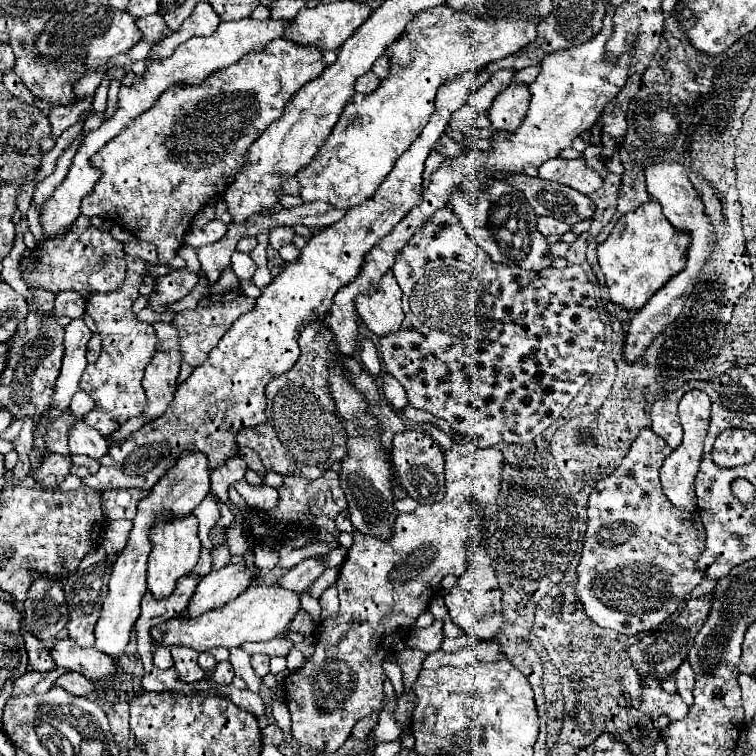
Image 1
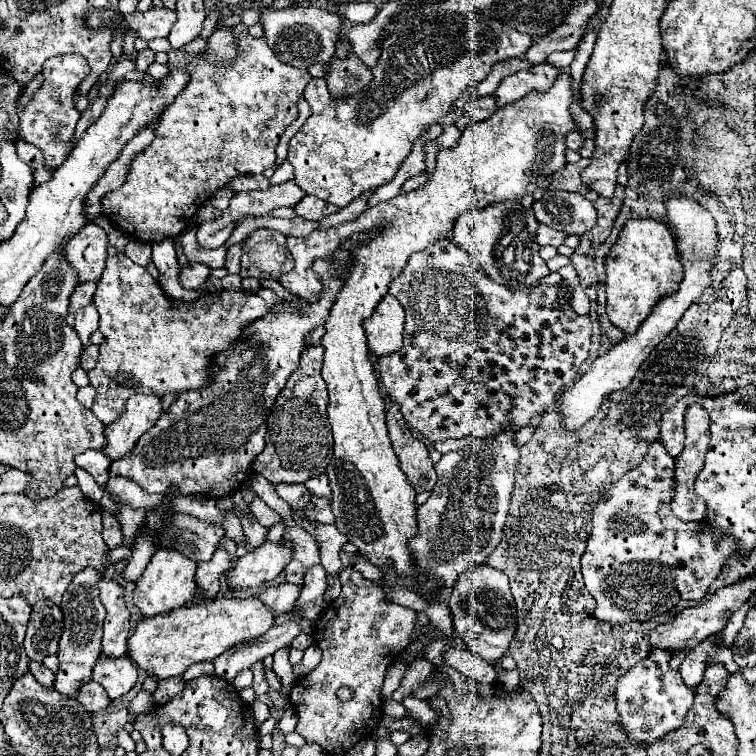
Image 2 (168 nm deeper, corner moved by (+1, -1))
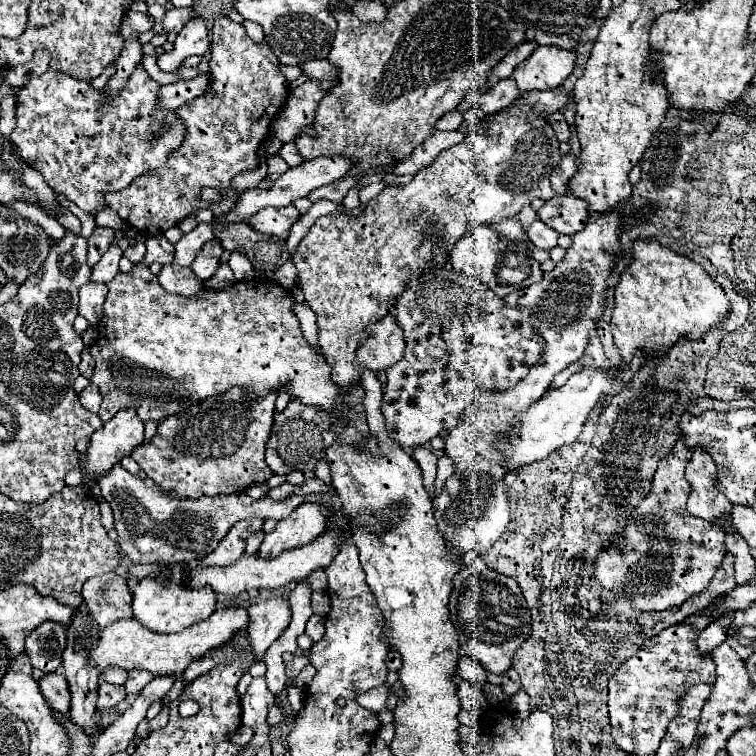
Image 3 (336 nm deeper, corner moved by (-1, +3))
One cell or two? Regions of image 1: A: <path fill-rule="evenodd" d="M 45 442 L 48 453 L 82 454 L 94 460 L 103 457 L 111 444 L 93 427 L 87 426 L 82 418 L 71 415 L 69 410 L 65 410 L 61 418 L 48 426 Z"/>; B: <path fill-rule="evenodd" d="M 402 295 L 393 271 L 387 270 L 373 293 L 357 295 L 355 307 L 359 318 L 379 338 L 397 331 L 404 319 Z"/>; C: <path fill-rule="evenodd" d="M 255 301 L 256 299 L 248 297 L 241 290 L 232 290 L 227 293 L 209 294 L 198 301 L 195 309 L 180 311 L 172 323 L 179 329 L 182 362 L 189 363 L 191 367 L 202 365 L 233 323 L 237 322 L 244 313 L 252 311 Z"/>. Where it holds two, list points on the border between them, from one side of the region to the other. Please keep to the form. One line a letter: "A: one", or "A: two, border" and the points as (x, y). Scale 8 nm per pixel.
A: two, border (78, 420), (67, 431), (67, 446), (70, 453)
B: one
C: one

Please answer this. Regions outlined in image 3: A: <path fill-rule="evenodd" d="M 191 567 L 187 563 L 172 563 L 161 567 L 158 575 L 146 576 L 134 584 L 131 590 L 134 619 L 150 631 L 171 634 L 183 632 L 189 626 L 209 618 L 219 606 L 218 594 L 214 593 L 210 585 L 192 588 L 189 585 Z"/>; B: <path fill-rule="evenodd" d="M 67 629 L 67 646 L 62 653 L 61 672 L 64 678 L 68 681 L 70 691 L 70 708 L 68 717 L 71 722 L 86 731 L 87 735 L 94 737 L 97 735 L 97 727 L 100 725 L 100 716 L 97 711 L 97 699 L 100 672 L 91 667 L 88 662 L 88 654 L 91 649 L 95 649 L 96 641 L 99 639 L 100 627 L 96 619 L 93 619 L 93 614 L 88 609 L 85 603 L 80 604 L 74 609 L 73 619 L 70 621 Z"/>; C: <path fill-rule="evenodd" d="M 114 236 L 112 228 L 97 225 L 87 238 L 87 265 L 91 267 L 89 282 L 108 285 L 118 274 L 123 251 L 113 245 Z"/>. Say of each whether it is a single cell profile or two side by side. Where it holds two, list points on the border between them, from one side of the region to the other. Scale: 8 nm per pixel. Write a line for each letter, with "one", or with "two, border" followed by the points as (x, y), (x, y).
A: one
B: one
C: two, border (112, 244), (101, 256), (91, 267)

